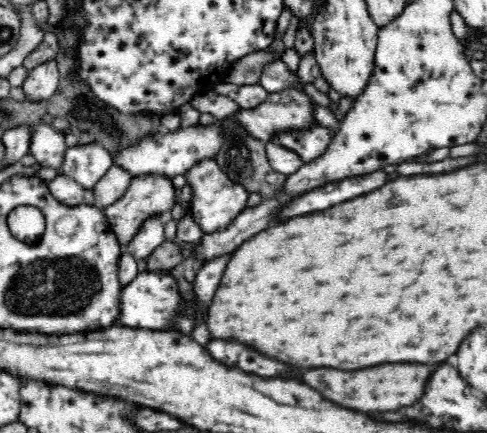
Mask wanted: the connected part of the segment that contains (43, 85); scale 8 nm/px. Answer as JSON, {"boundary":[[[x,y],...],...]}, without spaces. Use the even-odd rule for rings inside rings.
{"boundary":[[[56,58],[48,60],[28,71],[22,89],[27,97],[35,99],[31,103],[40,104],[53,96],[58,89],[60,76]]]}

